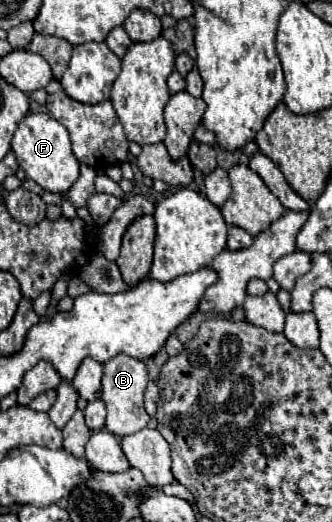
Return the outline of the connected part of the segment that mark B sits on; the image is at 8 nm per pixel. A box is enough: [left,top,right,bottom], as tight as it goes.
[101,355,151,437]

